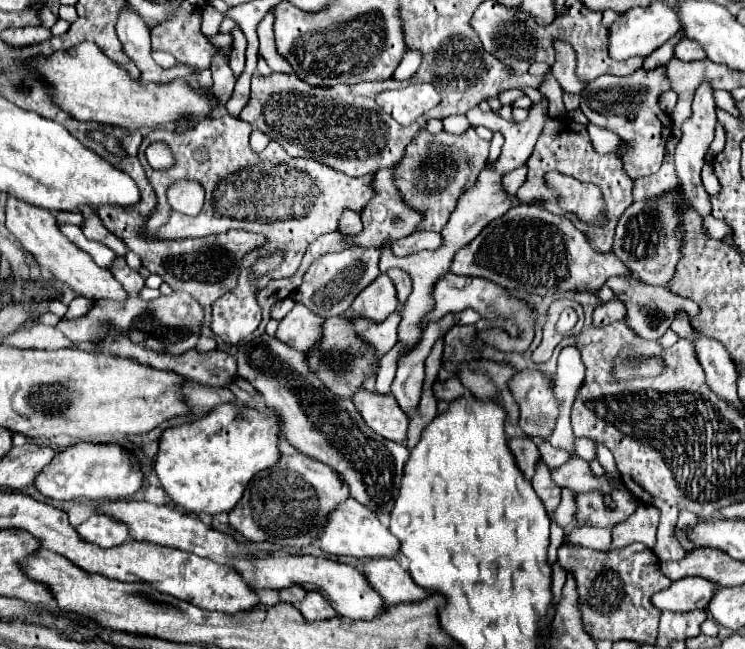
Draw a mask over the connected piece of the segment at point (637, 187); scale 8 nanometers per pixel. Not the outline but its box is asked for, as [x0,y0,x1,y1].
[633,128,681,201]

